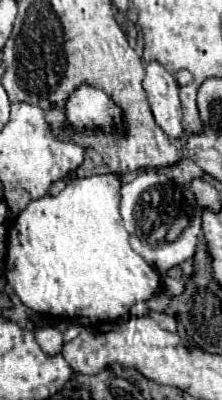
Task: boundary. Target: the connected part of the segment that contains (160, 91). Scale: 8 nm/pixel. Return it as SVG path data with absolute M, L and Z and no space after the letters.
M149 62L147 76L143 80L147 100L155 122L163 128L169 138L179 138L183 134L181 126L181 102L179 84L173 74L169 74L161 64Z

